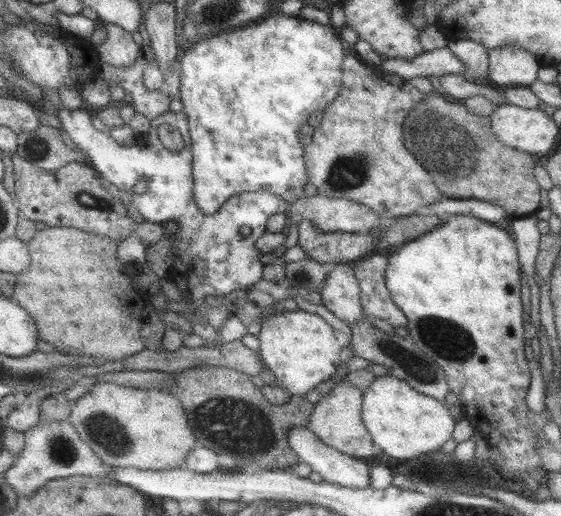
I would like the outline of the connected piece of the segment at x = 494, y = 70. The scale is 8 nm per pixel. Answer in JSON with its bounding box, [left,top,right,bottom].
[487,45,540,86]

